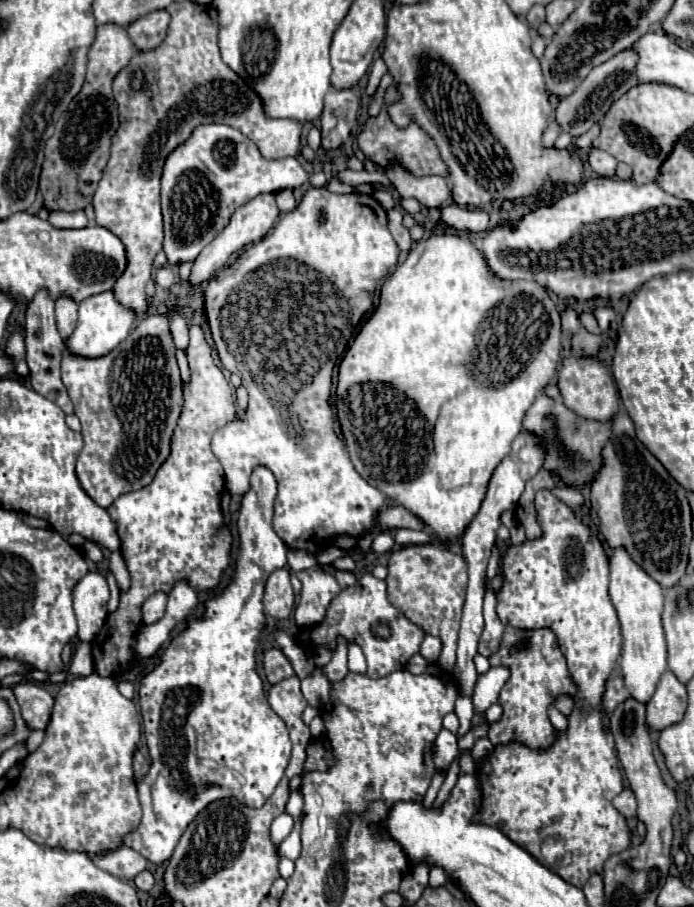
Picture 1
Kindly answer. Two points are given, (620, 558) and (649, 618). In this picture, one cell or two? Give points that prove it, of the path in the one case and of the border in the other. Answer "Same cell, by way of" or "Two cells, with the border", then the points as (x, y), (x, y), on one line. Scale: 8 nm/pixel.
Same cell, by way of (625, 590), (642, 616)

